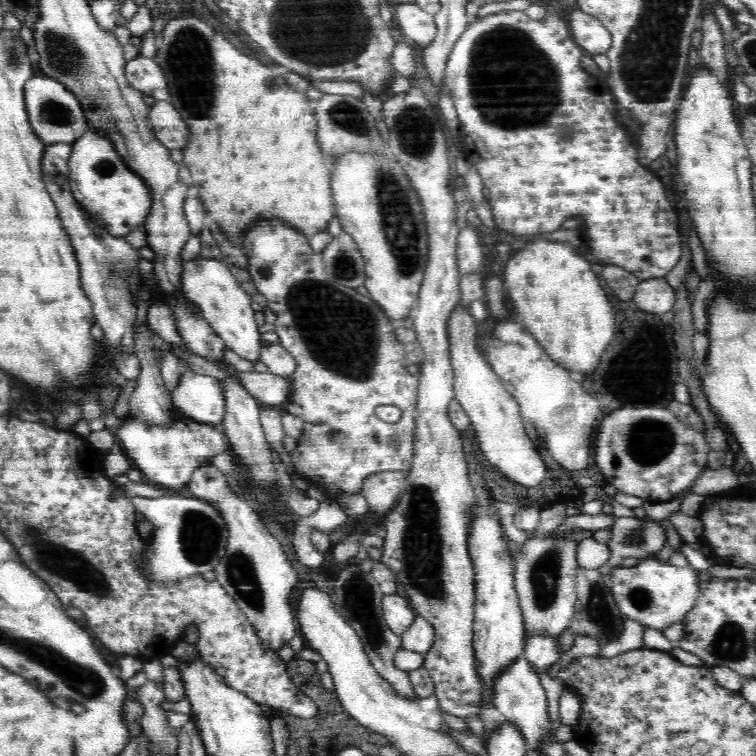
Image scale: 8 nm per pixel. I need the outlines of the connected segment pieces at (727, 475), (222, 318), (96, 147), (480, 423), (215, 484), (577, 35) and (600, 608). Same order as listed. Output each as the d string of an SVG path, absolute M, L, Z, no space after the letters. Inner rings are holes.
M723 465L719 470L708 468L702 472L692 486L684 490L685 493L681 497L684 499L690 493L696 495L710 494L737 487L737 476L734 469L732 469L732 466L726 468Z
M197 256L183 264L181 283L185 298L197 305L207 324L220 336L227 348L244 360L254 363L260 359L260 350L263 348L260 335L263 329L254 321L249 294L236 282L226 263Z
M88 126L86 132L71 144L69 167L72 194L98 227L114 236L125 237L144 224L153 204L150 187L141 175L126 166L110 138L98 133L94 126Z
M458 304L453 314L450 314L448 325L455 400L472 420L472 428L484 458L516 484L540 484L546 479L544 462L530 438L524 434L524 421L517 401L504 391L499 376L476 350L477 324L470 315L469 307Z
M202 461L185 488L190 490L191 495L214 505L222 515L227 526L227 547L214 570L216 579L246 615L259 642L267 650L279 652L297 634L292 596L301 581L284 554L282 544L266 529L258 512L248 505L248 501L232 490L228 476L212 462Z
M579 8L569 9L568 12L572 38L584 52L594 56L605 54L611 48L613 39L610 31L600 20Z
M580 569L576 571L577 599L575 611L569 627L572 628L574 636L592 636L600 643L602 648L608 642L616 640L623 631L624 615L620 612L610 590L610 578L605 570Z

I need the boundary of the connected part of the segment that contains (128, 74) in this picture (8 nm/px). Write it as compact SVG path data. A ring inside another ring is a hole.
M138 55L125 64L125 77L136 89L156 100L168 98L167 80L162 67L154 58Z

